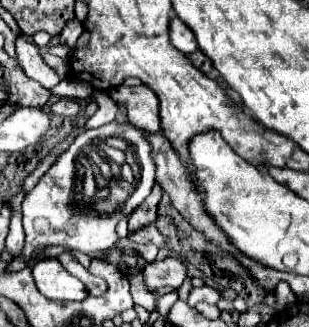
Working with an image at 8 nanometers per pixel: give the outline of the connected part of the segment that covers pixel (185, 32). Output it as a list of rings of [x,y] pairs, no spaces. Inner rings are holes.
[[[171,18],[171,24],[169,24],[169,34],[171,34],[171,44],[181,50],[183,54],[191,54],[197,50],[197,42],[195,42],[195,36],[191,32],[191,28],[181,22],[181,18]]]

